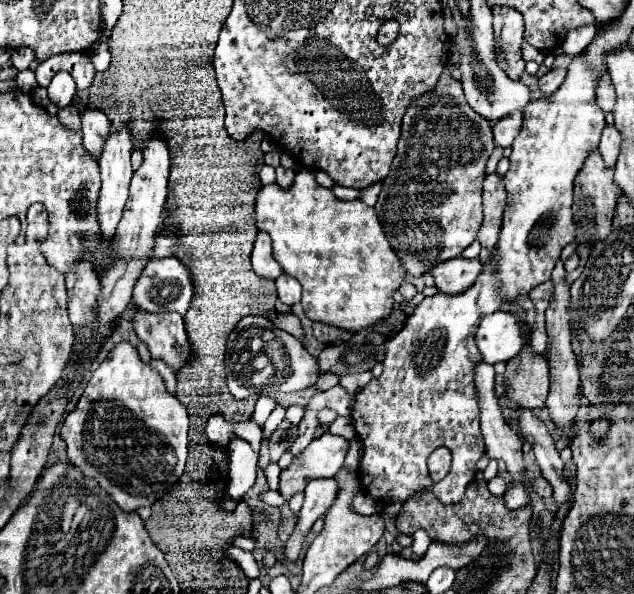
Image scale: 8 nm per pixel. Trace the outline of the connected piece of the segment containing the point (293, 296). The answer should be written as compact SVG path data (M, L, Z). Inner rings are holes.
M281 274L281 278L277 278L275 284L277 284L279 300L283 304L293 306L293 304L297 304L301 300L301 284L295 278L291 278L287 274Z

